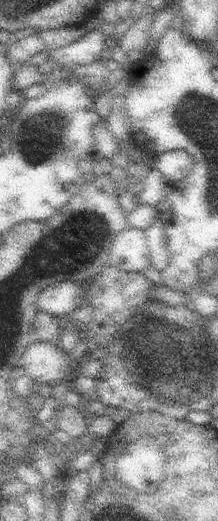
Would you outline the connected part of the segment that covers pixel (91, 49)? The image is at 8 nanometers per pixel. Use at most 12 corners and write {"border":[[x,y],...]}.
{"border":[[94,29],[79,41],[51,51],[66,66],[103,58],[106,38]]}

